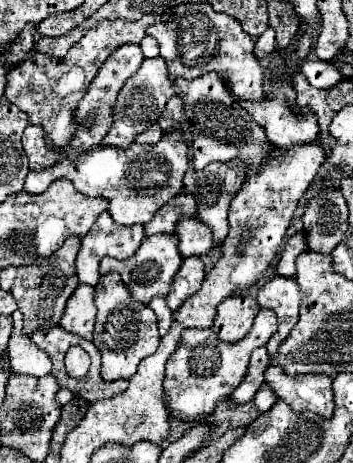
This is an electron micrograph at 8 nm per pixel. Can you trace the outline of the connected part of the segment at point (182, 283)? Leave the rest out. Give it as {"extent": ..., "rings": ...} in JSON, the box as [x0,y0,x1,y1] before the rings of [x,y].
{"extent":[167,257,205,311],"rings":[[[199,257],[183,259],[183,265],[179,273],[173,277],[173,285],[167,295],[169,309],[175,311],[181,303],[185,303],[201,287],[203,277],[205,277],[205,267]]]}

